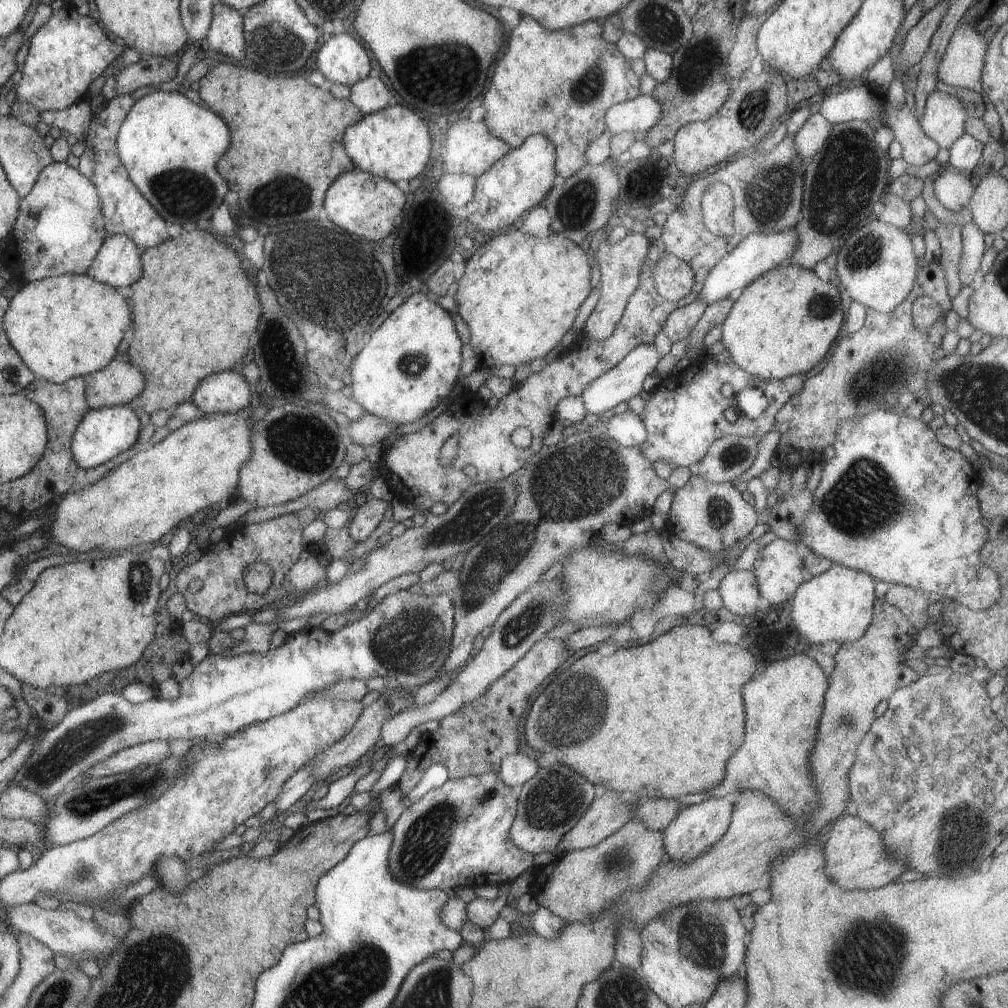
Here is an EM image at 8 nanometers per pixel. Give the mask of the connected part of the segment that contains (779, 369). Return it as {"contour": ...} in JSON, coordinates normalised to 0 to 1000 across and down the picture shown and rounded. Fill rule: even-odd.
{"contour":[[[775,262],[772,265],[767,265],[765,268],[758,270],[755,274],[746,278],[735,290],[734,294],[727,299],[718,319],[715,322],[715,339],[719,343],[725,357],[731,364],[735,365],[742,371],[749,372],[753,376],[759,377],[776,377],[781,373],[789,371],[799,371],[802,367],[812,361],[826,341],[830,330],[836,326],[837,313],[834,306],[834,299],[832,296],[832,288],[828,283],[824,282],[822,278],[814,278],[809,274],[806,267],[797,266],[791,263]]]}

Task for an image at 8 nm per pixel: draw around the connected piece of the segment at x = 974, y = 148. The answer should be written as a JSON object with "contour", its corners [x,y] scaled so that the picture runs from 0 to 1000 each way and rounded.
{"contour":[[[957,132],[943,143],[943,147],[940,147],[941,159],[939,162],[951,171],[963,174],[974,159],[975,146],[967,137]]]}

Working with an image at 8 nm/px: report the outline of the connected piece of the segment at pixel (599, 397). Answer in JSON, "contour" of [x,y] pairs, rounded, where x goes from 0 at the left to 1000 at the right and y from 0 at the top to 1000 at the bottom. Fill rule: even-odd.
{"contour":[[[648,339],[646,341],[634,341],[634,343],[630,343],[608,365],[605,365],[600,371],[593,373],[586,381],[582,382],[582,385],[578,386],[575,394],[577,395],[581,409],[594,412],[596,409],[608,405],[614,399],[623,398],[628,393],[632,393],[638,388],[636,385],[638,377],[650,367],[654,356],[654,351],[652,351]]]}

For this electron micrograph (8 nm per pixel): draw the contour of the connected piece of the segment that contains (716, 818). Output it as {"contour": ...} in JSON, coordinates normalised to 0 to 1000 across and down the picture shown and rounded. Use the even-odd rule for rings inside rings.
{"contour":[[[704,791],[698,795],[682,799],[682,802],[678,802],[672,808],[672,812],[668,812],[664,819],[658,822],[658,841],[662,853],[678,857],[701,845],[719,827],[723,813],[725,813],[725,806],[727,806],[727,800],[718,791]]]}

